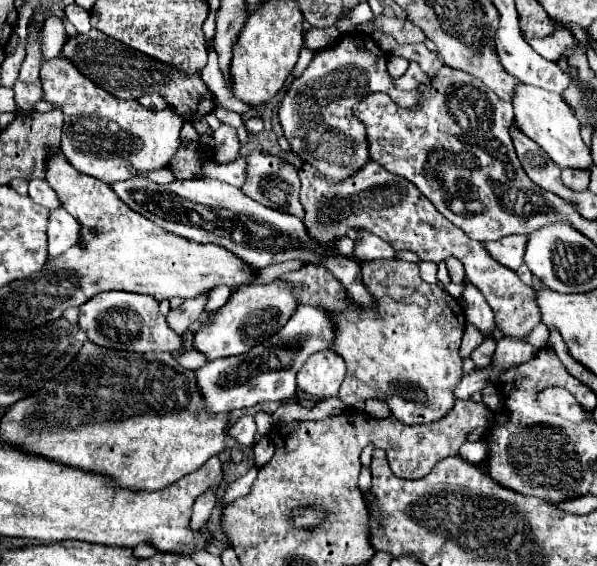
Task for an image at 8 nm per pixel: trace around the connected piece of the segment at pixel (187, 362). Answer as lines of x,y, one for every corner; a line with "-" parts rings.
186,331
186,333
182,335
184,341
184,352
182,351
176,359
182,367
190,370
196,370
208,362
207,358
202,353
192,347
193,336
194,335
189,331

